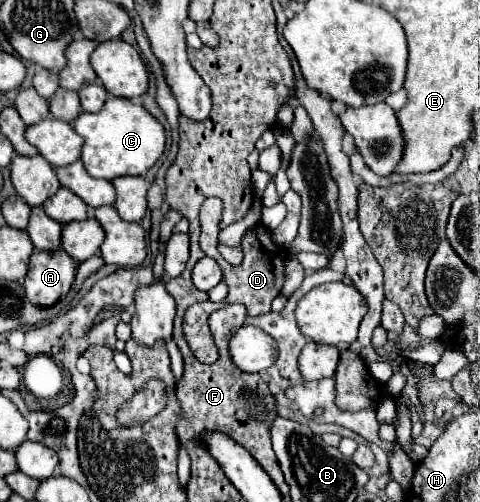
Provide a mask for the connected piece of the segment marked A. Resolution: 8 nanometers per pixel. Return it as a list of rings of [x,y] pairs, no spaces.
[[[62,248],[54,252],[34,252],[26,274],[26,294],[32,304],[54,306],[64,300],[74,284],[78,262],[64,254]]]

